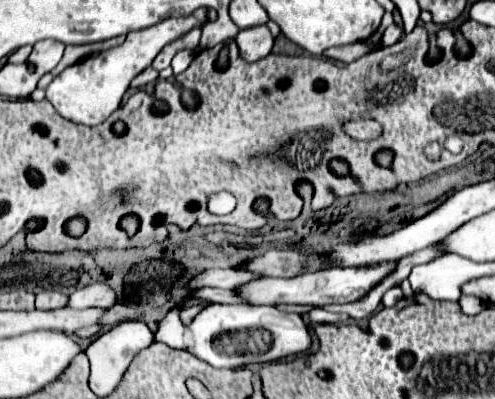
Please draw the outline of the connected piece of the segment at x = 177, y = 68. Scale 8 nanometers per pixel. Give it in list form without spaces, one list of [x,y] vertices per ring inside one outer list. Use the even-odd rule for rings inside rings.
[[[182,50],[182,52],[178,52],[178,54],[174,56],[174,60],[171,61],[171,68],[174,70],[174,74],[184,72],[184,70],[190,66],[190,62],[192,62],[193,58],[194,54],[190,50]]]

